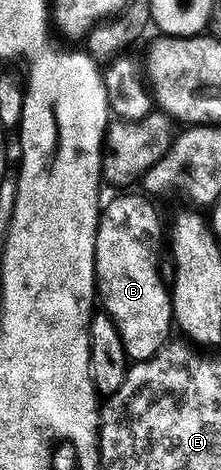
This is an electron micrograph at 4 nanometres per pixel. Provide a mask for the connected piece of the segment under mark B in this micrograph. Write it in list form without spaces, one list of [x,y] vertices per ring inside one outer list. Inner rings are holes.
[[[116,196],[103,205],[96,231],[96,290],[132,362],[150,359],[169,343],[168,331],[174,328],[170,288],[160,277],[161,255],[160,216],[150,201]]]

